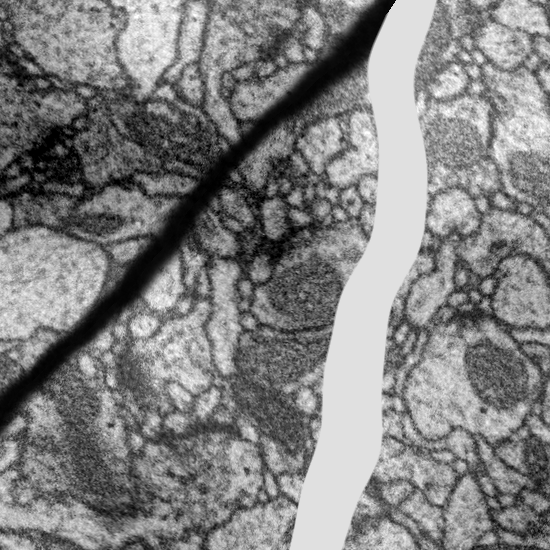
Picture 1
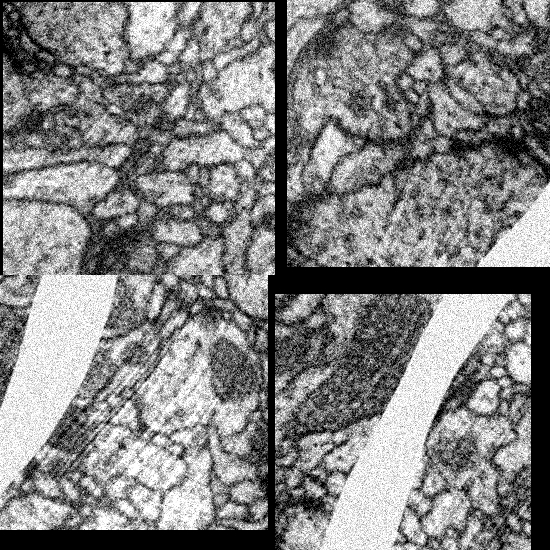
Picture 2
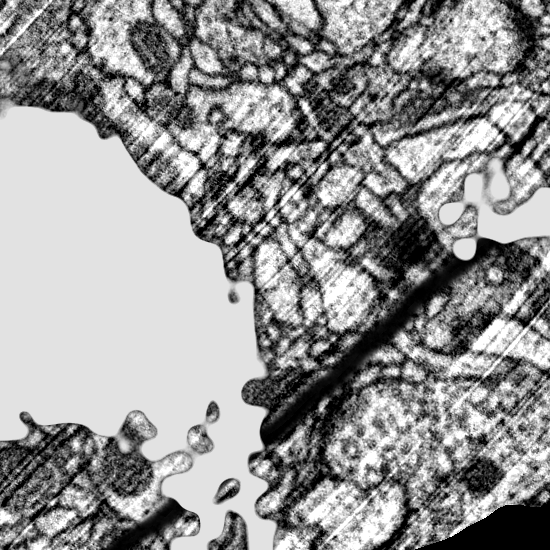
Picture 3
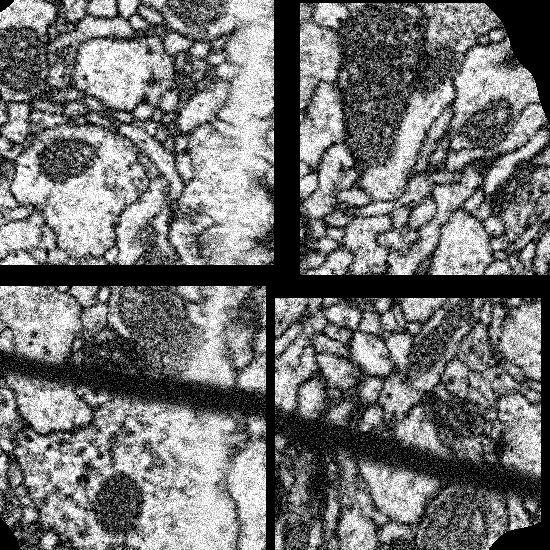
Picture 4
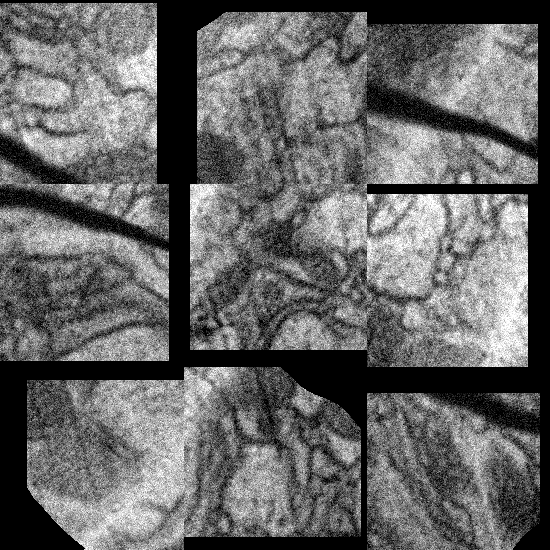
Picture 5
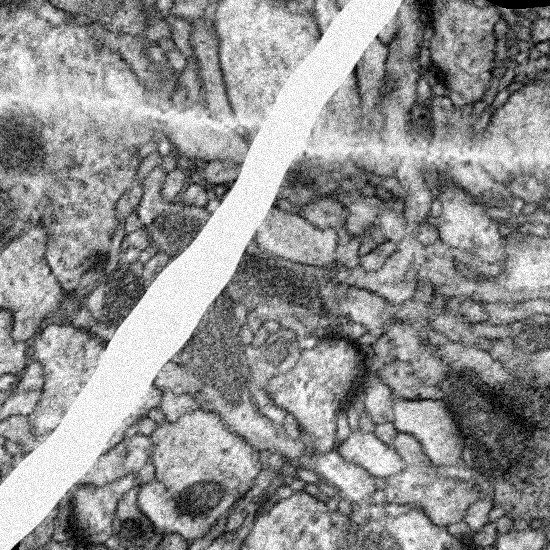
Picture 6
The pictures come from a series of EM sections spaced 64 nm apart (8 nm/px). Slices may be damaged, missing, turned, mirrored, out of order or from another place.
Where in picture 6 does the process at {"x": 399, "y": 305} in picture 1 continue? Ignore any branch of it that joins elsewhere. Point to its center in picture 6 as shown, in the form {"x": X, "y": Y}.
{"x": 322, "y": 381}

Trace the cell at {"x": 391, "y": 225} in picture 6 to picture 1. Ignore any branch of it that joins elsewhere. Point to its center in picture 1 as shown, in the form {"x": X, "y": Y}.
{"x": 119, "y": 214}

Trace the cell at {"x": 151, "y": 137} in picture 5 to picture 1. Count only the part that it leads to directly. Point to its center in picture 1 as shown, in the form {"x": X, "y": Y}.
{"x": 452, "y": 82}

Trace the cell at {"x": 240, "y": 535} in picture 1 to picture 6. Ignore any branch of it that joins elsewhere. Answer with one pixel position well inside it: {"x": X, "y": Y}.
{"x": 18, "y": 280}

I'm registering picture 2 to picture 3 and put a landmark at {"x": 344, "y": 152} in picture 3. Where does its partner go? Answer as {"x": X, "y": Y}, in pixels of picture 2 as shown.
{"x": 155, "y": 160}

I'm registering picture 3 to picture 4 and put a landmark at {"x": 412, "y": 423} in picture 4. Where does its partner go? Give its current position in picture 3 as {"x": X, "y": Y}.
{"x": 402, "y": 160}

